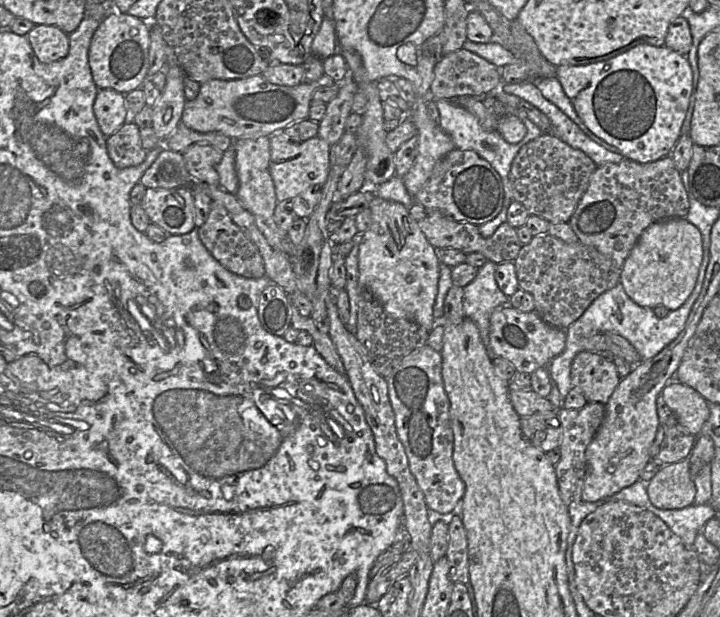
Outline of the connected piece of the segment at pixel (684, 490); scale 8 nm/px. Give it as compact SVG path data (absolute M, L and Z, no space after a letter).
M688 459L660 467L647 483L651 503L659 509L682 509L694 504L696 487Z

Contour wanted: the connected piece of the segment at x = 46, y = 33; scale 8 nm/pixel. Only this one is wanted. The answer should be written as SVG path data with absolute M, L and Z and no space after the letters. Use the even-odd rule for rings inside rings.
M35 25L26 35L36 55L42 63L52 63L67 56L69 37L56 26Z

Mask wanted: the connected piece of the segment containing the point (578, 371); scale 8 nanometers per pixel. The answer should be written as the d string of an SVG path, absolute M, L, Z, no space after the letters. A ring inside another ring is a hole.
M586 350L575 356L570 376L572 387L578 389L588 403L604 405L621 380L613 362Z

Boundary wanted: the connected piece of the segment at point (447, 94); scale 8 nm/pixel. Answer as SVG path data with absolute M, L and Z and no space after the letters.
M463 47L447 54L435 65L431 93L434 101L464 96L486 98L487 94L502 84L501 68Z

